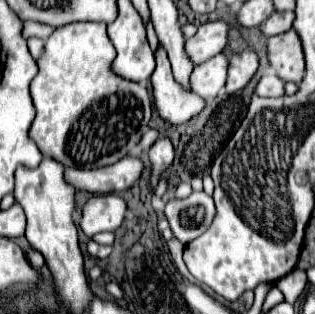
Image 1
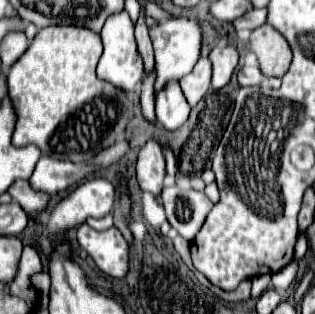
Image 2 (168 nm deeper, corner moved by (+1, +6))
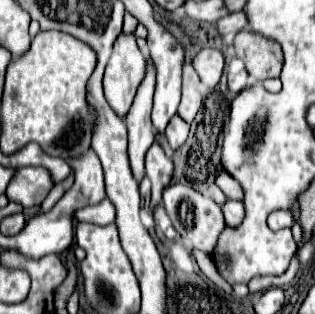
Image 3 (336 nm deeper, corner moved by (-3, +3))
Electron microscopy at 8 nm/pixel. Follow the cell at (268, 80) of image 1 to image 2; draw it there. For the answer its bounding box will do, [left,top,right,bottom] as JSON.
[238,66,266,86]

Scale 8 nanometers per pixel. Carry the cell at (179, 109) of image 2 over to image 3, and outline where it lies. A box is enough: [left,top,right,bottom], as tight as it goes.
[164,115,190,151]

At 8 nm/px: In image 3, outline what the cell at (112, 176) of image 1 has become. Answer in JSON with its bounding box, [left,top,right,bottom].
[6,167,52,209]

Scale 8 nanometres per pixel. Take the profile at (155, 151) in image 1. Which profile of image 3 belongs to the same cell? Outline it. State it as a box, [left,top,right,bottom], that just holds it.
[146,141,172,201]

